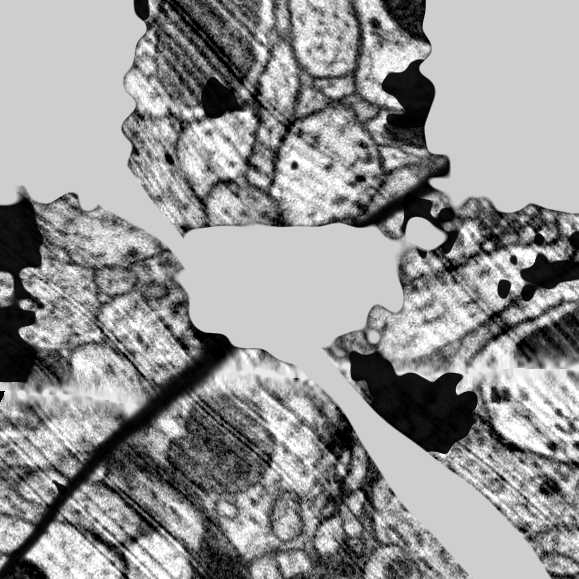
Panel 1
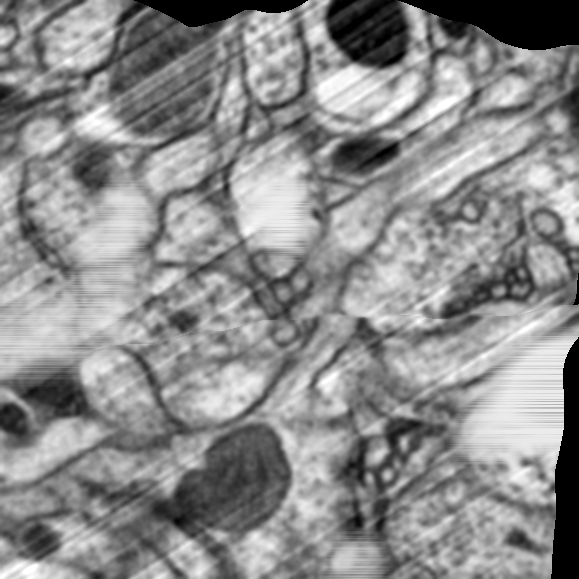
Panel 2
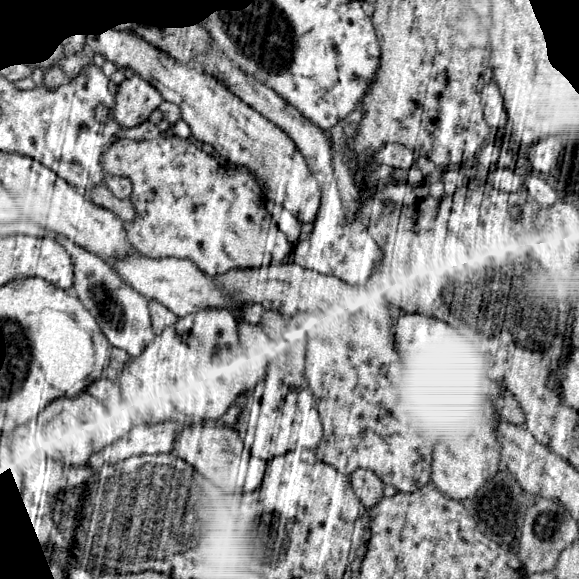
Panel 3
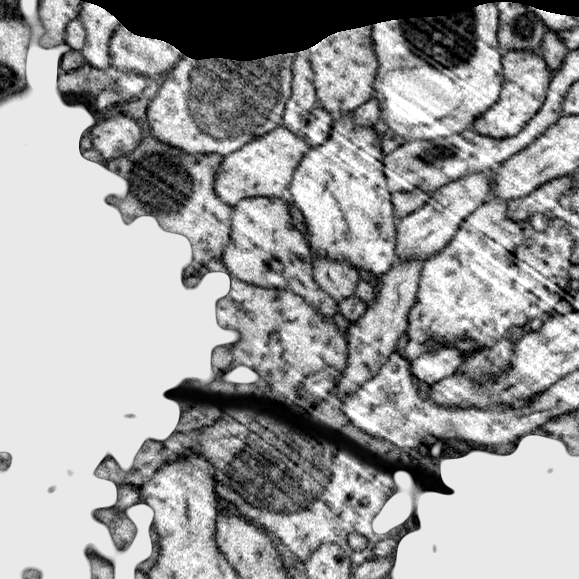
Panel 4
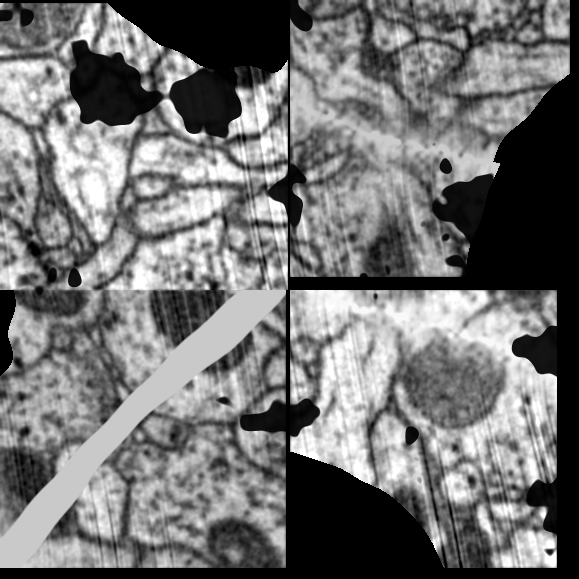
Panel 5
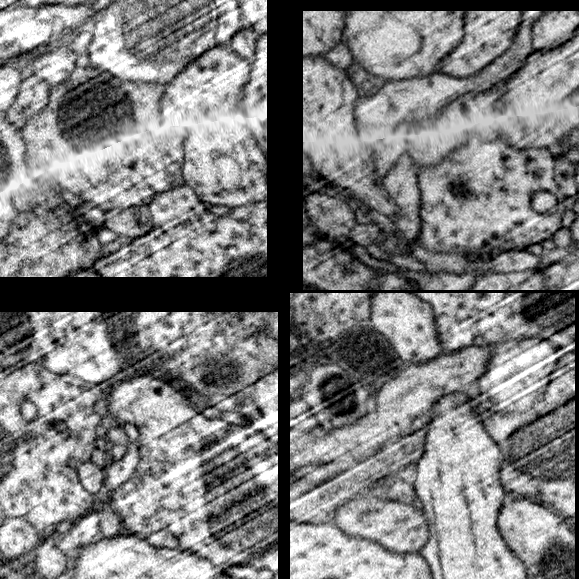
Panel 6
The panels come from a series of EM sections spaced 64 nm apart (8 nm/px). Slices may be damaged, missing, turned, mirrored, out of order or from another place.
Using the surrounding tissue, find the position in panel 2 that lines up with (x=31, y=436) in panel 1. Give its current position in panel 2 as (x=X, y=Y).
(x=12, y=451)

